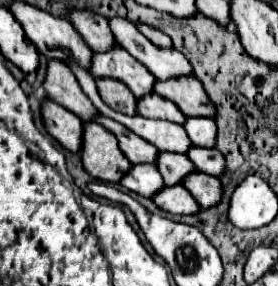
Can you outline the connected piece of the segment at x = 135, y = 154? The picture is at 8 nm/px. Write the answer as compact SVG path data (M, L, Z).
M97 116L97 122L99 122L101 126L105 126L107 130L111 130L111 132L117 136L121 152L123 152L133 164L157 164L157 154L159 154L159 150L157 150L153 144L145 142L143 138L139 138L139 136L133 134L131 130L125 130L125 126L121 126L119 122L113 122L113 120L109 120L109 118L103 118L103 116L99 118L99 116Z

